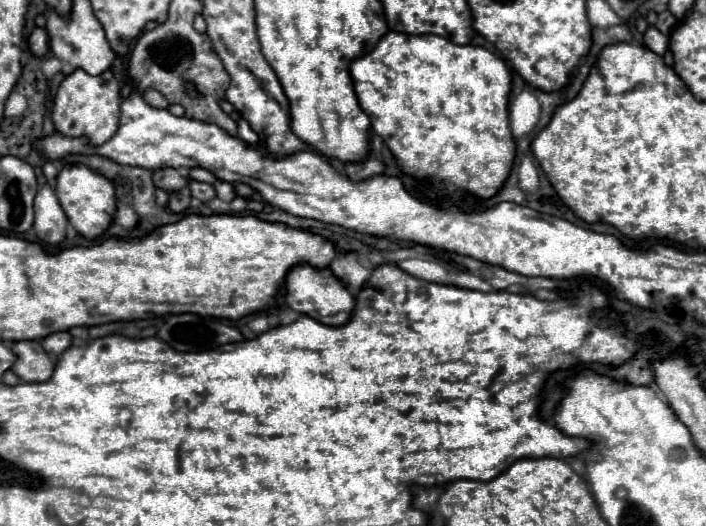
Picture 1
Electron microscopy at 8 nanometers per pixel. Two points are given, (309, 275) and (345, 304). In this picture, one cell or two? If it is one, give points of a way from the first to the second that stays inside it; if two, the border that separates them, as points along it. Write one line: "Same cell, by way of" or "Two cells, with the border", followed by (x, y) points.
Same cell, by way of (338, 292)

